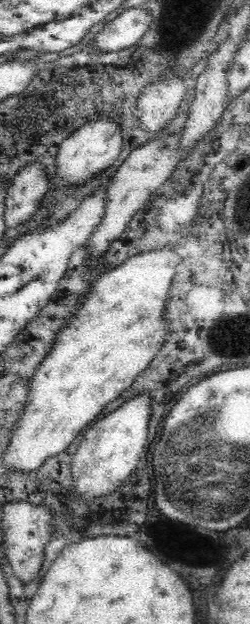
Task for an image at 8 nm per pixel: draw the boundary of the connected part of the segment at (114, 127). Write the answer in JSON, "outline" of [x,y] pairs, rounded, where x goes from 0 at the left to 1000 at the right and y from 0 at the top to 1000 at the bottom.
{"outline":[[[428,179],[388,194],[348,194],[324,207],[308,207],[284,223],[252,226],[236,236],[220,274],[236,287],[236,298],[316,295],[332,296],[404,277],[476,252],[492,236],[492,210],[484,197],[456,194],[452,181]]]}

